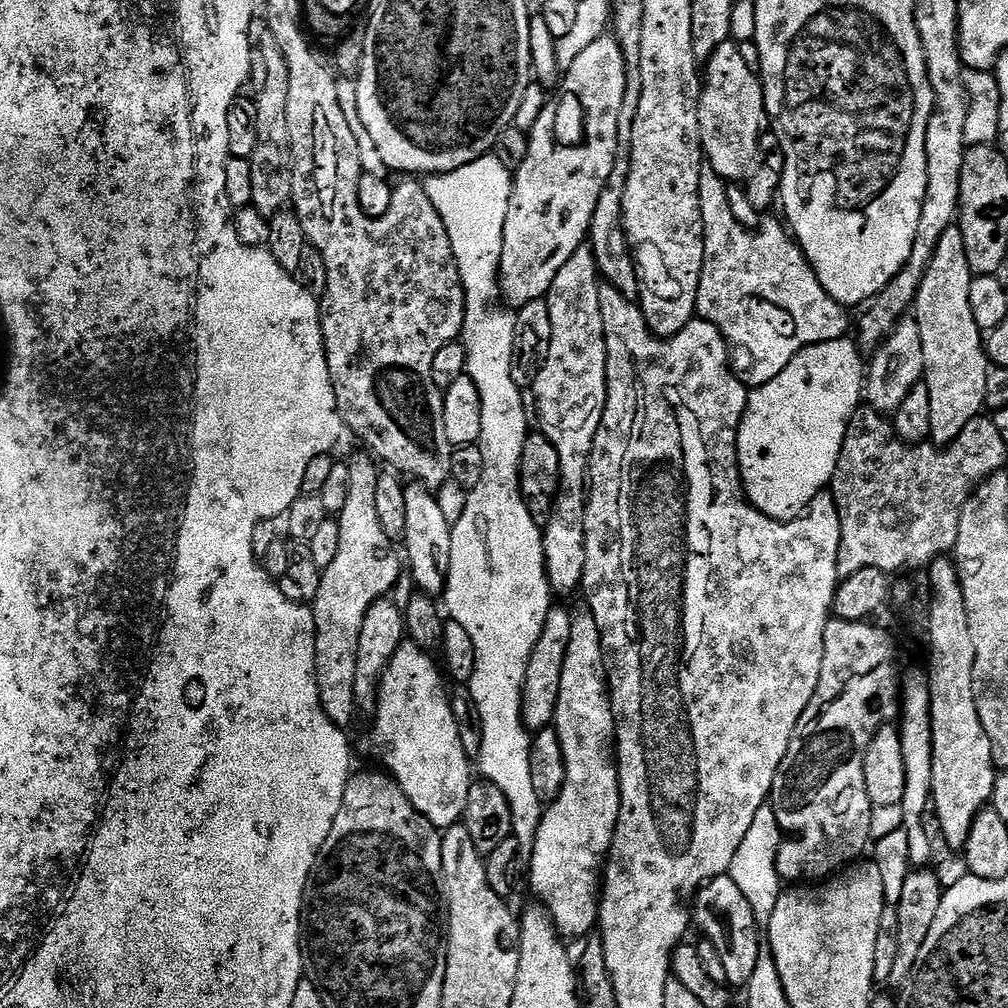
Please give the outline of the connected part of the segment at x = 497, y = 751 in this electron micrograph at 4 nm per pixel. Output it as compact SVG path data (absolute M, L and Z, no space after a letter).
M495 154L487 156L479 156L474 162L470 162L466 166L462 166L453 172L441 172L432 174L423 181L425 192L429 194L429 198L434 202L434 206L438 210L438 214L444 219L444 225L448 231L448 237L452 243L452 249L456 255L456 265L460 271L460 277L464 283L464 331L462 333L462 343L465 352L468 353L468 363L466 365L467 375L472 377L472 380L478 386L478 394L482 402L482 430L480 431L479 443L482 445L484 454L484 473L478 482L478 486L474 486L468 492L468 501L466 502L466 510L462 514L462 518L458 518L458 522L452 525L452 545L450 546L450 570L448 571L448 585L443 590L442 600L448 603L447 615L451 617L455 623L462 626L462 630L466 630L466 634L470 634L470 640L474 642L474 650L476 651L476 668L472 671L472 679L467 681L466 687L472 693L472 700L478 706L478 714L482 714L482 750L478 761L478 772L483 779L492 780L498 784L499 788L505 792L509 804L511 804L513 818L513 835L522 842L524 847L529 847L534 839L536 828L540 824L543 816L544 805L538 798L537 790L534 788L534 782L530 780L530 754L532 753L532 736L529 729L524 726L524 683L526 682L526 666L530 662L530 654L534 654L534 646L538 646L538 638L542 638L542 626L546 626L546 614L554 607L554 593L548 584L548 564L544 560L544 533L541 525L536 525L537 517L534 515L531 508L528 507L528 501L524 499L522 490L520 489L520 463L522 462L522 446L526 442L526 438L530 435L530 427L528 428L528 412L524 409L525 393L514 382L512 377L512 355L514 354L514 346L516 345L516 312L511 307L506 306L502 299L500 290L500 263L502 262L502 242L504 241L504 227L506 226L506 214L510 206L510 198L512 197L512 181L513 173L503 164Z

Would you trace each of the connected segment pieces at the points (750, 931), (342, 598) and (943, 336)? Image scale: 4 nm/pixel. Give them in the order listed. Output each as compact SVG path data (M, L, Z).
M731 875L709 880L699 889L700 905L694 908L694 924L701 928L703 939L714 942L718 954L726 966L726 978L733 989L743 989L754 978L754 966L762 951L762 928L756 922L756 915L742 890L738 890Z
M371 455L368 456L356 456L353 460L350 460L350 463L348 464L348 473L350 474L350 495L346 497L345 508L338 513L338 519L340 521L338 555L334 557L334 562L330 562L328 568L323 569L320 585L318 586L318 594L314 601L314 611L316 614L316 681L320 687L320 701L322 702L324 713L326 713L330 720L338 725L339 728L343 729L347 729L349 727L348 723L350 723L355 716L358 716L356 695L354 694L354 682L356 681L356 667L358 666L358 634L362 634L362 618L366 618L366 610L370 610L370 606L373 602L385 599L385 597L391 593L388 591L390 591L400 580L400 564L402 568L401 553L398 551L398 548L398 553L396 553L396 548L392 545L395 544L393 537L389 536L388 531L384 529L382 522L378 518L378 478L380 477L381 469L379 467L376 468L377 461L373 459Z
M959 226L948 228L938 242L938 250L934 250L934 258L930 258L930 266L922 278L914 305L914 319L922 334L923 383L927 384L930 390L930 440L937 446L953 444L958 434L966 430L968 423L981 415L986 408L986 374L990 361L985 337L978 322L974 322L974 310L970 310L970 286L973 279L974 273L970 270L970 262L966 258L966 242L962 230Z

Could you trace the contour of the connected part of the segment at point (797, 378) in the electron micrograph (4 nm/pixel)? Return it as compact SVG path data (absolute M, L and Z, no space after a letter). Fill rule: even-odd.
M852 338L811 344L793 358L778 378L749 391L736 453L744 494L748 503L762 514L775 520L799 520L812 505L812 499L831 485L848 423L861 407L866 392L866 364L860 361L860 356L861 349Z

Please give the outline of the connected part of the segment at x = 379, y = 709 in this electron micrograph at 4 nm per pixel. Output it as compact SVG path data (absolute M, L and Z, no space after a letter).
M405 642L390 658L376 694L372 748L392 779L399 782L406 798L410 798L414 810L435 828L447 830L464 819L474 768L466 750L462 750L450 688L444 685L439 666L428 656L431 655L419 645Z

